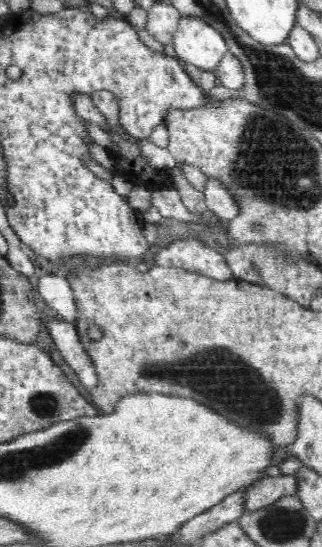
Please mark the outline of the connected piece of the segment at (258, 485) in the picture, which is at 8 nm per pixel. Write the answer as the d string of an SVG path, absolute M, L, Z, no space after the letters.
M295 475L264 477L246 490L245 512L264 509L285 496L297 496L297 491L298 482L295 481Z

